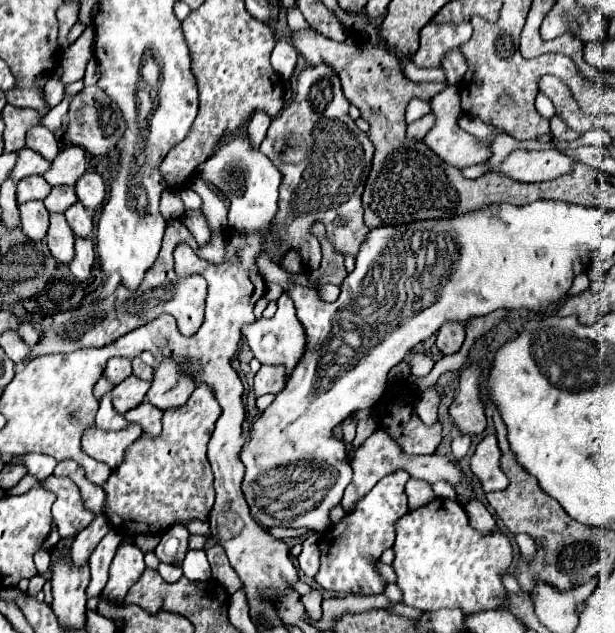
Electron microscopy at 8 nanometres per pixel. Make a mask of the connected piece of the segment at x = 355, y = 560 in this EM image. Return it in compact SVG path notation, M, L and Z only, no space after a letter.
M404 469L378 481L368 495L360 497L356 507L346 513L336 525L332 525L326 535L318 541L320 549L320 569L314 575L316 583L334 593L352 595L378 595L384 593L386 579L376 571L380 555L394 545L394 523L408 511L408 497L404 485L410 475Z

